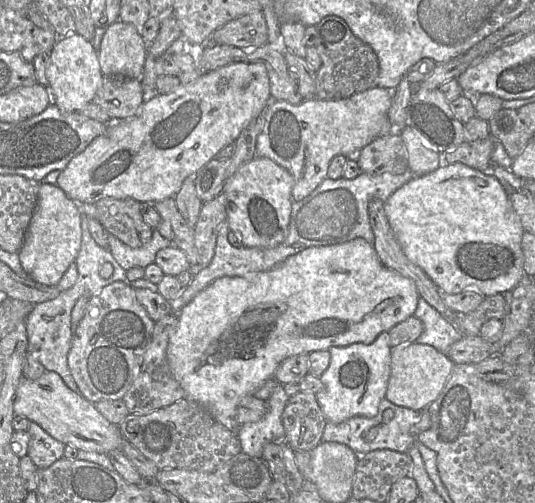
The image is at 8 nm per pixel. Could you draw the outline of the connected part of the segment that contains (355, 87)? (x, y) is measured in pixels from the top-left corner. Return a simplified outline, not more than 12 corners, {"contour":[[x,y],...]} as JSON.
{"contour":[[338,16],[317,25],[318,100],[377,87],[379,62]]}

